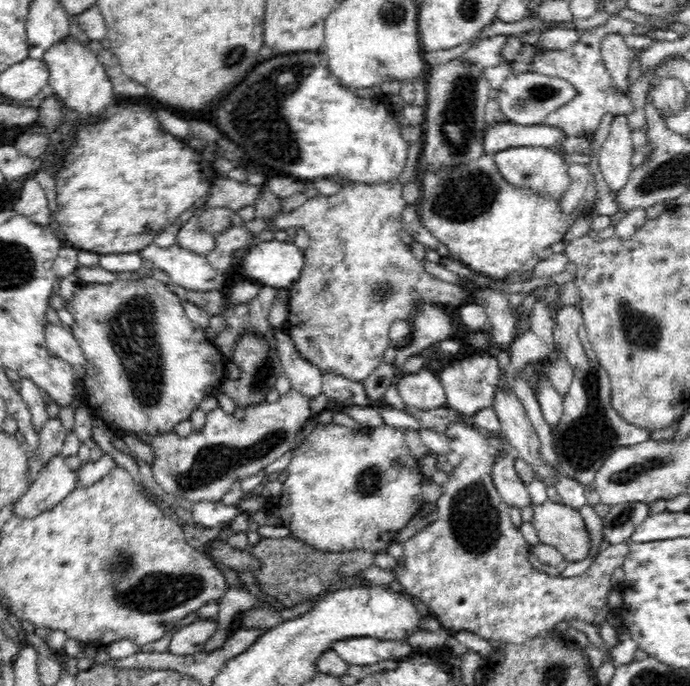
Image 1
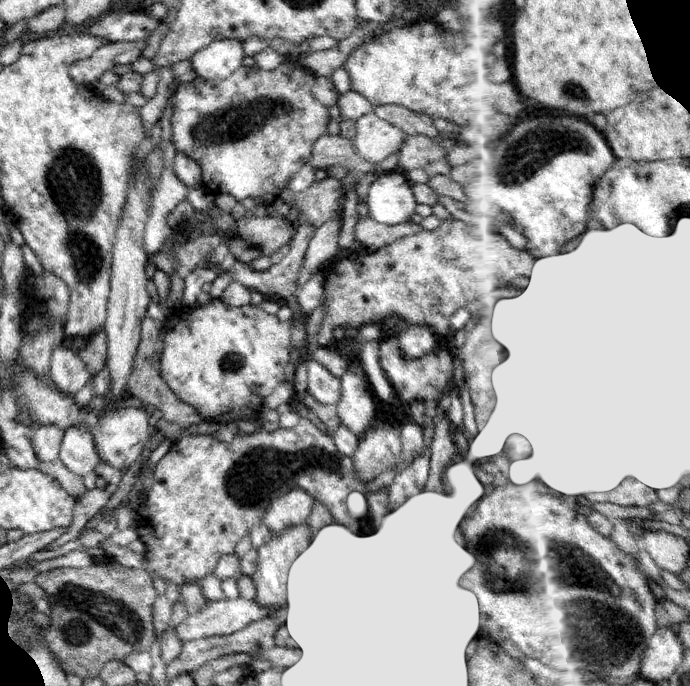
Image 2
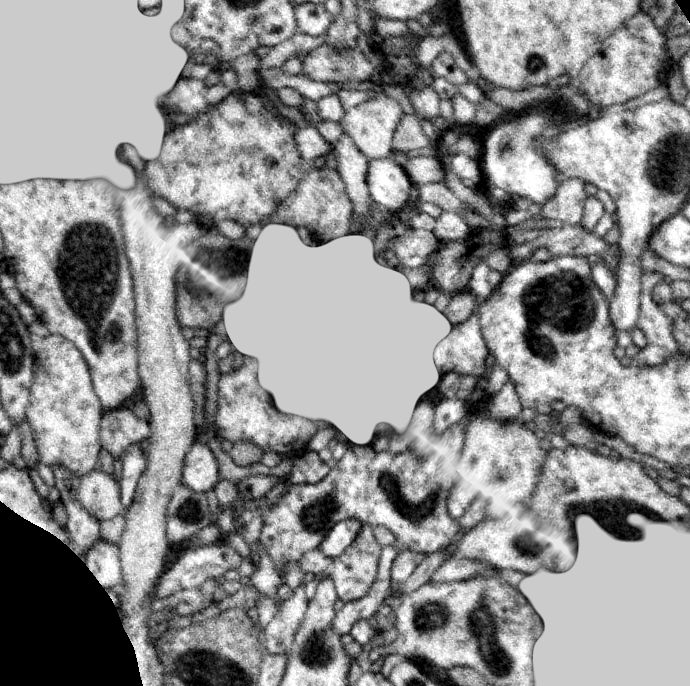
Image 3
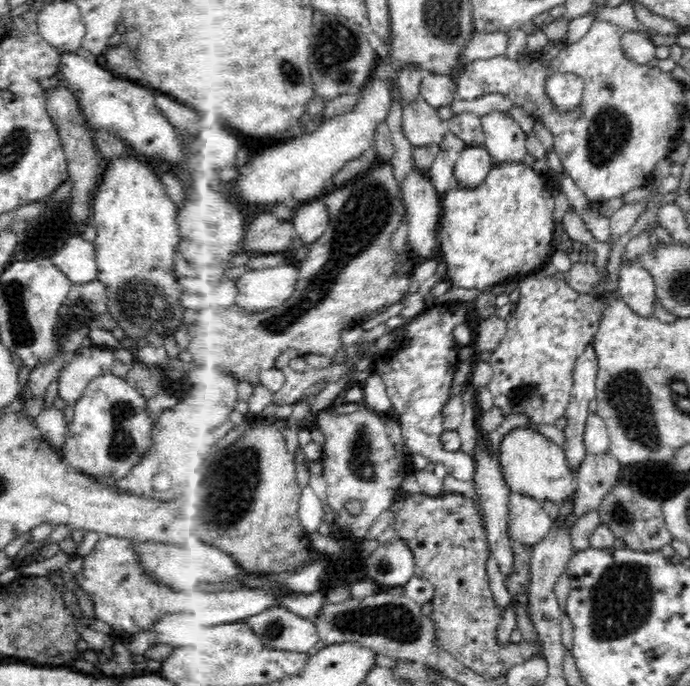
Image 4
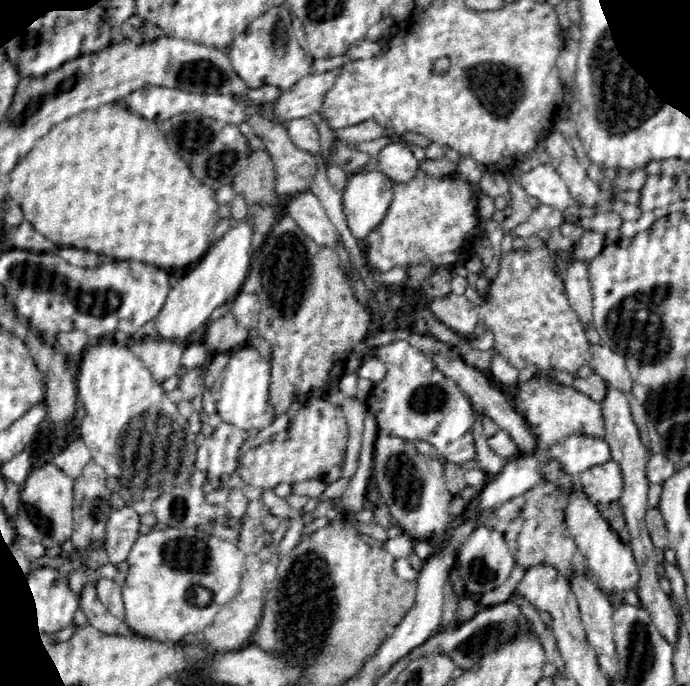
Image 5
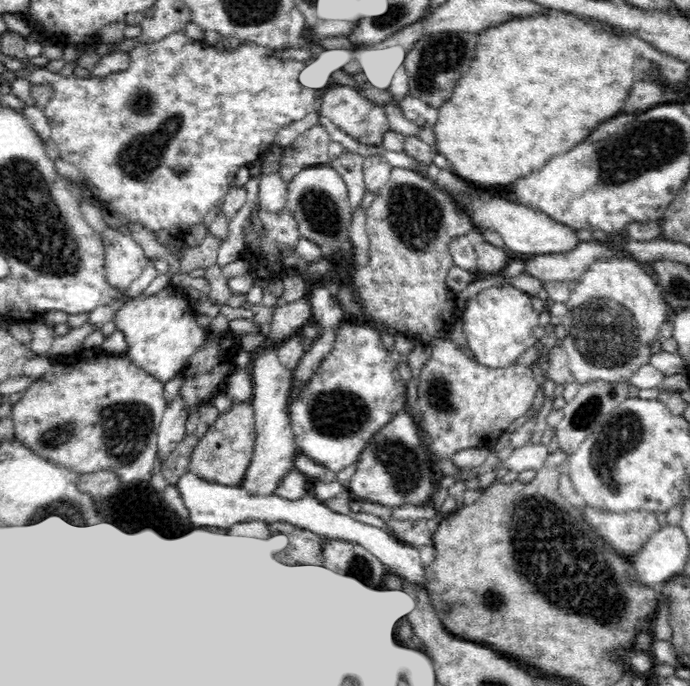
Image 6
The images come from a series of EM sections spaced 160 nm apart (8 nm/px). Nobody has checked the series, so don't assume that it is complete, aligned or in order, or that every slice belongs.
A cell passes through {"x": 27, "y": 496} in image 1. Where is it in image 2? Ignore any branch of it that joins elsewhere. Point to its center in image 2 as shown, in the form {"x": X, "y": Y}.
{"x": 85, "y": 72}

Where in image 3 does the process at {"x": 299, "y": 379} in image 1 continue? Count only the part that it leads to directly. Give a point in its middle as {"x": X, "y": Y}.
{"x": 352, "y": 166}

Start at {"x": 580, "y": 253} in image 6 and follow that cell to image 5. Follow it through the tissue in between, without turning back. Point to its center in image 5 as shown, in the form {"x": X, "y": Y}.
{"x": 162, "y": 359}

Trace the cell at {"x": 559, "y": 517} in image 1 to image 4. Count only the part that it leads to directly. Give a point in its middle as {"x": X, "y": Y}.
{"x": 534, "y": 465}

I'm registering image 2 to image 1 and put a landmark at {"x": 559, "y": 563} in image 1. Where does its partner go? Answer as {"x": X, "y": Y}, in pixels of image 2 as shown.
{"x": 240, "y": 599}

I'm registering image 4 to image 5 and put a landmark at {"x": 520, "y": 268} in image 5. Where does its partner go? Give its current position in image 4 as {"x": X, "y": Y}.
{"x": 556, "y": 302}

